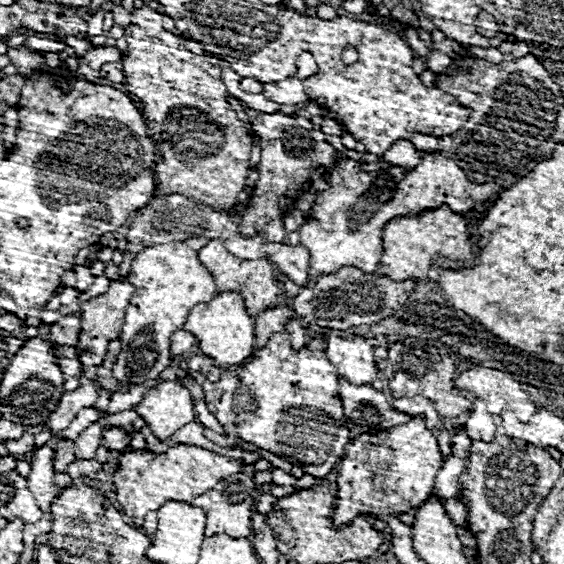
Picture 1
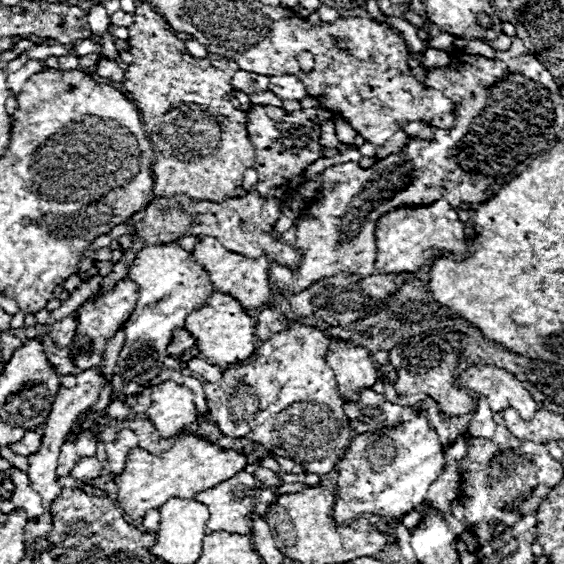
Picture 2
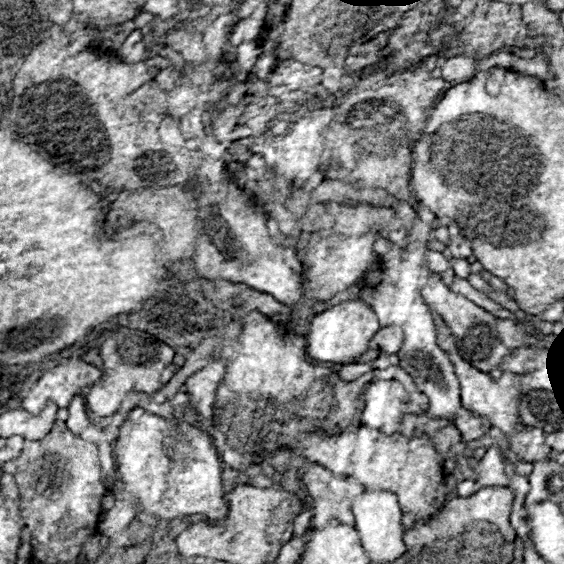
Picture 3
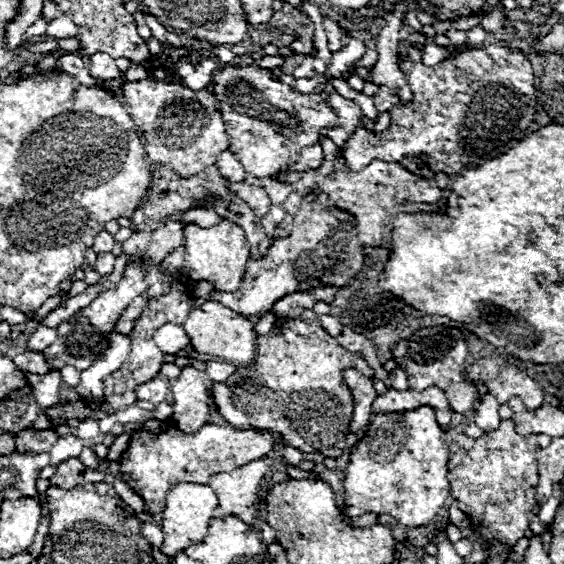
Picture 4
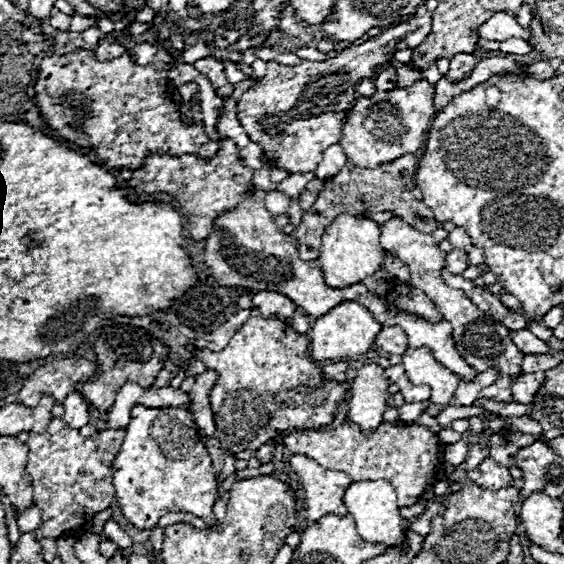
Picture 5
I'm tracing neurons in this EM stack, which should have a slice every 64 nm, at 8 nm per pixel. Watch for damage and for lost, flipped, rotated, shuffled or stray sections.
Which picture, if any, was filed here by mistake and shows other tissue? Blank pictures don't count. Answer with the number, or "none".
none

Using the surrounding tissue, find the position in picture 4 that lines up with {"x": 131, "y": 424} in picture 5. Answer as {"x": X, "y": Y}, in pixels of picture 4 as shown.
{"x": 432, "y": 424}

